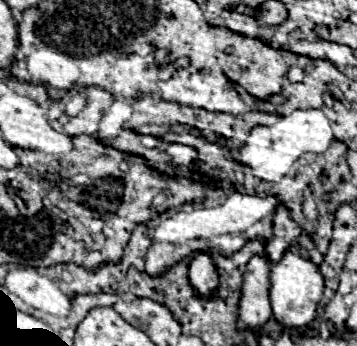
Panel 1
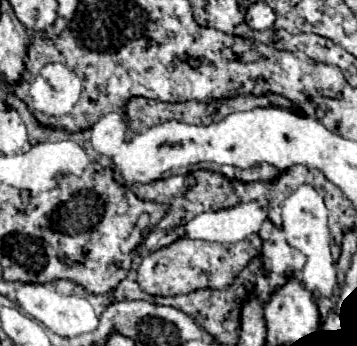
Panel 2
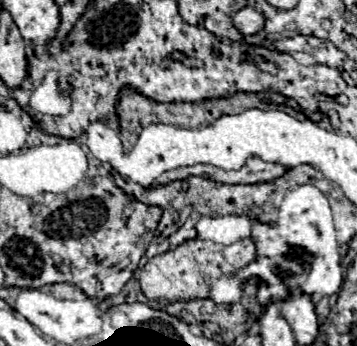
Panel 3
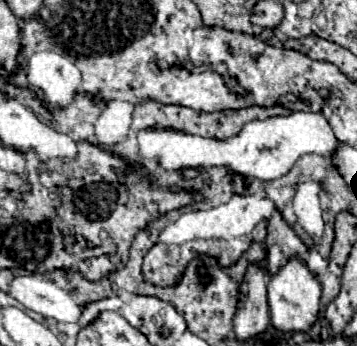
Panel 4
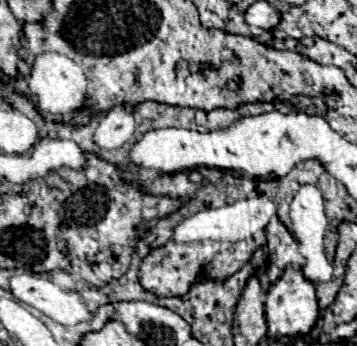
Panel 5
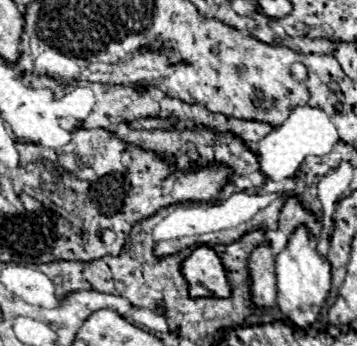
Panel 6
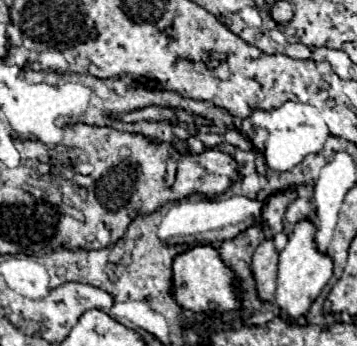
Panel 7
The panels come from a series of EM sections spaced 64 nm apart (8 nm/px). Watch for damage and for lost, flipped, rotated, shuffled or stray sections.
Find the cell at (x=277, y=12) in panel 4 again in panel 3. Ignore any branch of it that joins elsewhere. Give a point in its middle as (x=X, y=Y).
(x=249, y=22)

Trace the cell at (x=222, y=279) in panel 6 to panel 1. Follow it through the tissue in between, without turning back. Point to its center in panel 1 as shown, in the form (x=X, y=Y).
(x=204, y=278)

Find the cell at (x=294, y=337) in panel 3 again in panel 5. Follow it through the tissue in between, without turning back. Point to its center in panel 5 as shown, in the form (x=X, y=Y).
(x=291, y=309)

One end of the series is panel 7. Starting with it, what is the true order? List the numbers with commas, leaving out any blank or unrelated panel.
7, 6, 1, 4, 5, 2, 3

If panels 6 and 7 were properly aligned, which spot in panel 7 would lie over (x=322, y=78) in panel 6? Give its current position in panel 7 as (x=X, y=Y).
(x=316, y=78)

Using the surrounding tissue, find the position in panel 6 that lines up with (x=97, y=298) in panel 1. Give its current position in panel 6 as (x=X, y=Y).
(x=103, y=302)

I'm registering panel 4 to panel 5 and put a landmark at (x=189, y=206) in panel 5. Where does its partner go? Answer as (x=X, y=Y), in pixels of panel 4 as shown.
(x=185, y=207)

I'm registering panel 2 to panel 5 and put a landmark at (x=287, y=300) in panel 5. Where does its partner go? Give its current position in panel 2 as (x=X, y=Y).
(x=288, y=300)

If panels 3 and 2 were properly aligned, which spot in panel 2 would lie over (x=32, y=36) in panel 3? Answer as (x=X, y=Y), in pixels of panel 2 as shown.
(x=35, y=32)

